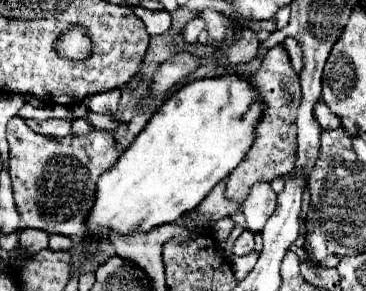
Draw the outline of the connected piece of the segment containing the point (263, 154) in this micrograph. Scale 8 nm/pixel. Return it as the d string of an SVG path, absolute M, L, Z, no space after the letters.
M274 45L266 53L262 67L252 75L252 81L256 81L260 99L268 101L268 113L264 115L264 121L260 121L256 145L252 145L248 157L244 157L244 161L226 179L226 193L238 203L244 201L248 189L256 181L272 181L280 175L288 175L296 161L296 109L300 103L300 85L282 45Z

